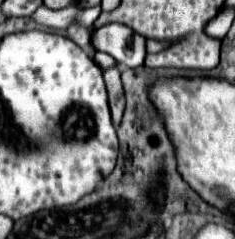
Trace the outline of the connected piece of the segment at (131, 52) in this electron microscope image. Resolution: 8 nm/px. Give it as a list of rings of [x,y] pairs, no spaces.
[[[109,23],[91,35],[91,45],[97,51],[111,55],[121,67],[141,67],[145,59],[145,39],[135,35],[129,27],[119,23]]]

